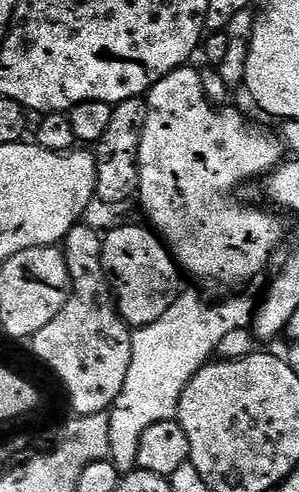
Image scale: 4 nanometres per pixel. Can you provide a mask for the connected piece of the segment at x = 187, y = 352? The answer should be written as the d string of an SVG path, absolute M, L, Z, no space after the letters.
M179 293L178 299L172 304L172 308L168 308L168 312L164 312L164 316L160 316L160 320L156 320L147 326L137 327L131 333L132 340L132 364L128 364L128 376L124 380L124 388L120 388L120 396L116 396L114 405L110 407L108 413L110 423L108 424L108 440L110 441L110 456L109 461L113 462L117 468L119 475L125 476L135 469L138 464L138 453L140 452L140 436L144 436L144 432L148 432L148 428L152 428L152 424L160 424L161 422L173 422L178 417L178 405L180 404L180 396L184 392L186 385L192 380L192 376L196 376L196 372L201 370L215 357L220 340L224 340L224 336L228 336L228 332L236 332L236 328L247 328L251 325L254 317L255 303L249 302L246 298L230 298L227 302L218 302L213 306L210 302L205 302L198 294Z

